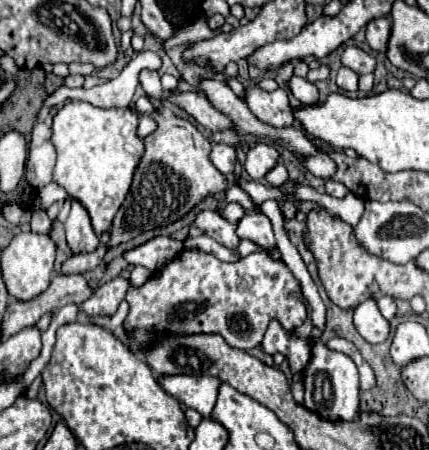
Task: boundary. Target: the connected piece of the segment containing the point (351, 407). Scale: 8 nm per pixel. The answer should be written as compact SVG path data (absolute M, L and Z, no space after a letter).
M315 342L311 360L303 374L305 406L327 420L353 420L359 412L359 374L357 366L343 352L329 350L323 342Z

